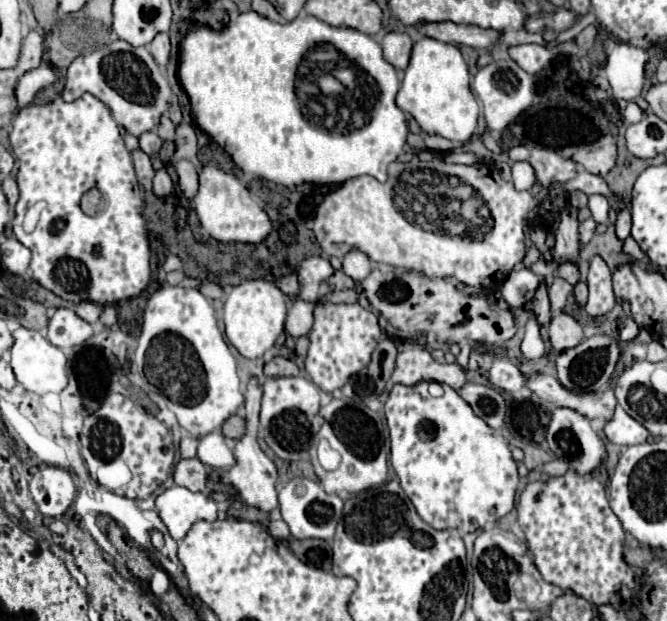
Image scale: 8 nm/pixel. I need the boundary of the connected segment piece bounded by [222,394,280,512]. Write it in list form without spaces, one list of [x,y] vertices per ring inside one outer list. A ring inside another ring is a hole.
[[[256,394],[252,396],[250,402],[246,402],[246,434],[240,438],[238,446],[236,446],[236,464],[222,474],[224,484],[230,484],[238,490],[238,494],[242,496],[242,500],[250,506],[256,506],[264,512],[272,512],[276,510],[278,504],[278,492],[276,492],[276,484],[278,484],[278,470],[274,466],[274,462],[260,450],[258,442],[256,442],[256,430],[258,430],[258,412],[260,412],[260,400],[256,398]]]

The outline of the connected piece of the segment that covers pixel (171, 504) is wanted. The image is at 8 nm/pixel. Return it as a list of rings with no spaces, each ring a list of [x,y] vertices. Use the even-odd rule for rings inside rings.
[[[172,486],[172,488],[164,490],[156,498],[156,508],[160,510],[160,518],[166,524],[168,532],[170,532],[170,536],[174,540],[182,540],[188,534],[192,524],[196,524],[200,520],[214,522],[218,518],[218,506],[216,506],[216,502],[206,492],[192,492],[192,490],[182,488],[182,486]]]

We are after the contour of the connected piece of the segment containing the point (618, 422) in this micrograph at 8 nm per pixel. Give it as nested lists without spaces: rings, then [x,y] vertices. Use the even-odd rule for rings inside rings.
[[[616,406],[612,420],[606,422],[604,434],[612,444],[618,444],[618,446],[642,444],[650,436],[648,430],[644,430],[644,426],[640,426],[634,418],[630,418],[620,406]]]

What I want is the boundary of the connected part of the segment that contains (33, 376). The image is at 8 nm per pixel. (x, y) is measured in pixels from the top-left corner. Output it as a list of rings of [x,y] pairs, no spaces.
[[[18,328],[14,330],[14,346],[10,350],[10,364],[16,374],[16,380],[30,392],[36,394],[46,394],[46,392],[62,392],[68,386],[68,376],[66,376],[66,356],[58,346],[52,346],[48,338],[44,338],[38,330],[28,330],[28,328]]]

